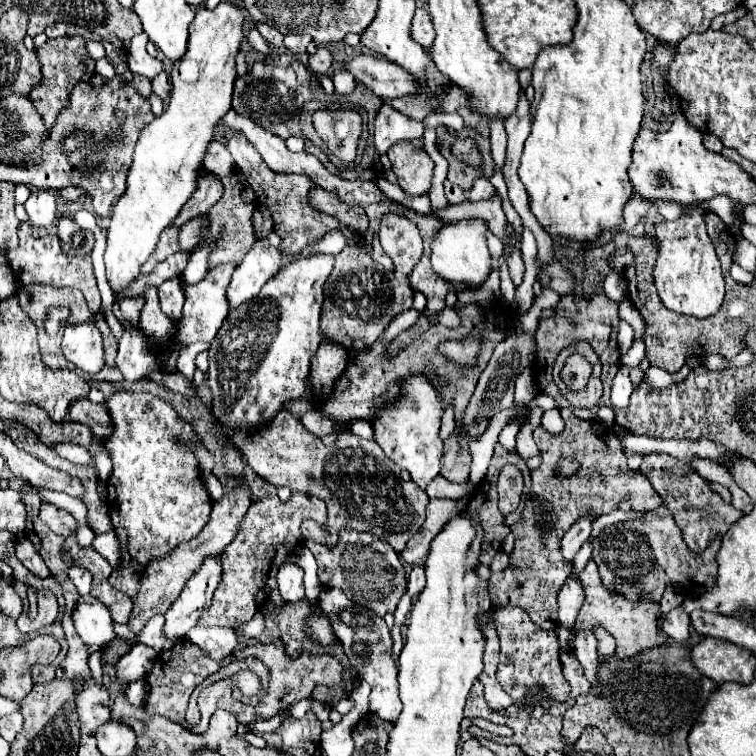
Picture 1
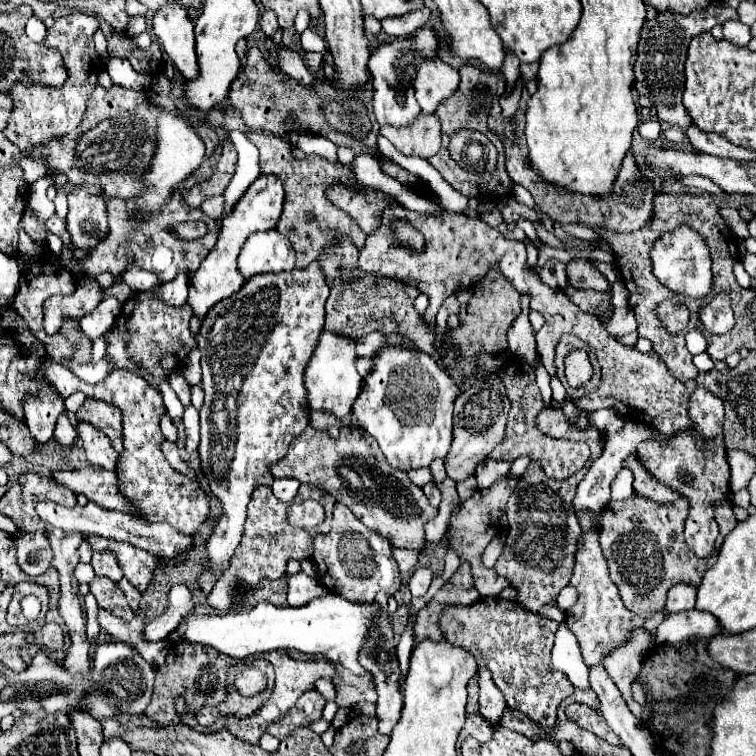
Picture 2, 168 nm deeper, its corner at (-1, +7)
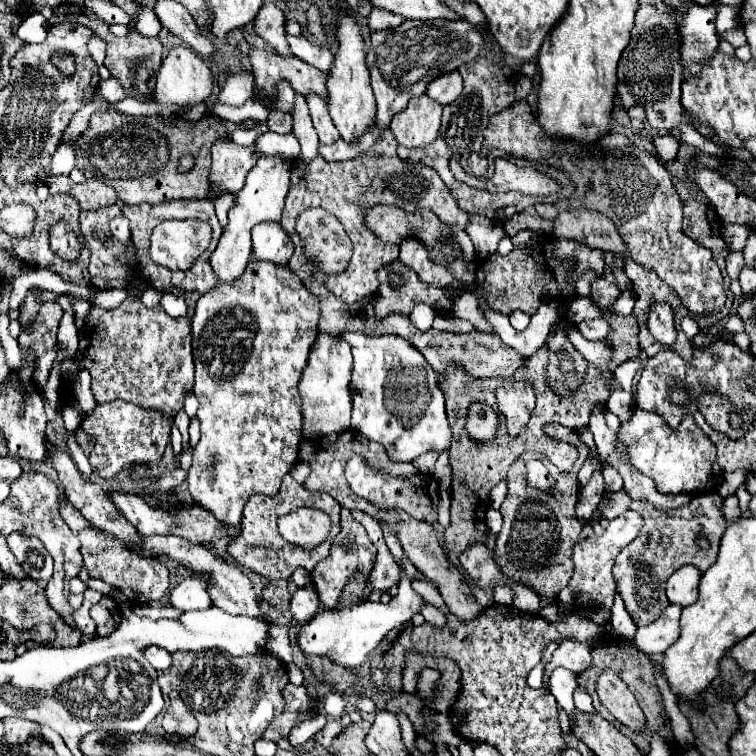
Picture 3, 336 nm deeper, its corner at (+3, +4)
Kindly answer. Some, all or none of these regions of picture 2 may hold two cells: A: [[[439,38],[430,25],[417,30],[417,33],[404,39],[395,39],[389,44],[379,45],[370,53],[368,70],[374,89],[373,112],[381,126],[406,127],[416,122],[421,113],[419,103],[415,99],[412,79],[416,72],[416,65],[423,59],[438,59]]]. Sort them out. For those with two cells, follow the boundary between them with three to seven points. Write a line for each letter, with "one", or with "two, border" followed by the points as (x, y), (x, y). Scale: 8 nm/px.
A: one

